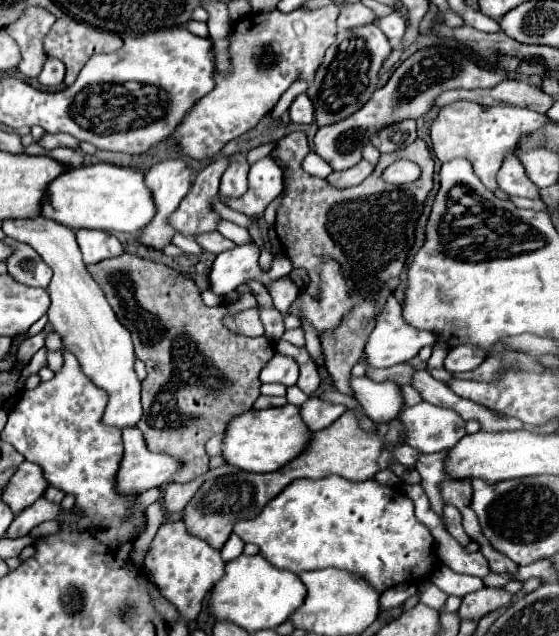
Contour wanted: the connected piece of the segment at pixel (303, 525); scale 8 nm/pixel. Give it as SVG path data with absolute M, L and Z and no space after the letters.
M327 475L323 479L295 479L293 483L289 483L277 497L273 497L265 507L263 511L255 517L255 519L243 519L235 525L233 529L245 543L255 543L261 547L261 553L277 567L281 569L289 569L293 573L303 573L303 571L315 571L315 569L327 569L327 567L335 567L335 569L347 569L351 573L359 573L363 575L369 583L373 583L373 587L383 593L385 589L389 587L395 587L399 583L419 583L423 579L429 577L429 573L435 569L437 565L437 557L433 555L433 535L427 527L423 527L423 523L417 521L415 517L415 507L413 507L413 501L401 491L401 489L395 489L395 487L389 487L389 485L381 485L377 479L367 479L367 481L347 481L345 477L339 477L339 475Z

